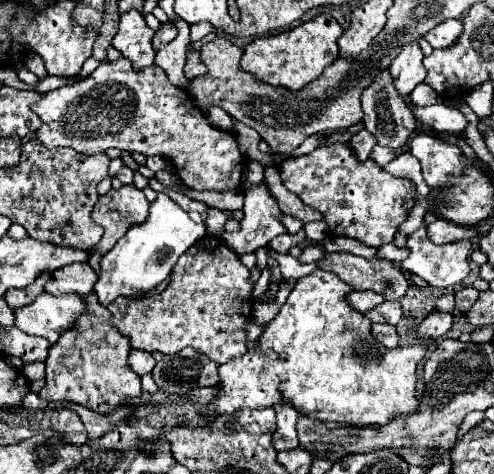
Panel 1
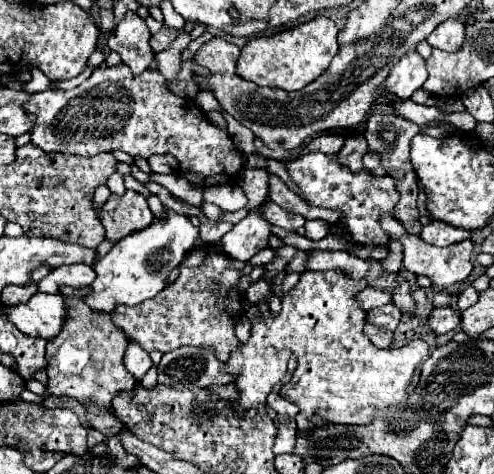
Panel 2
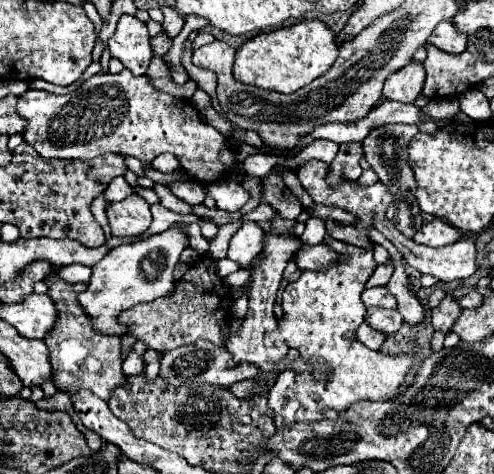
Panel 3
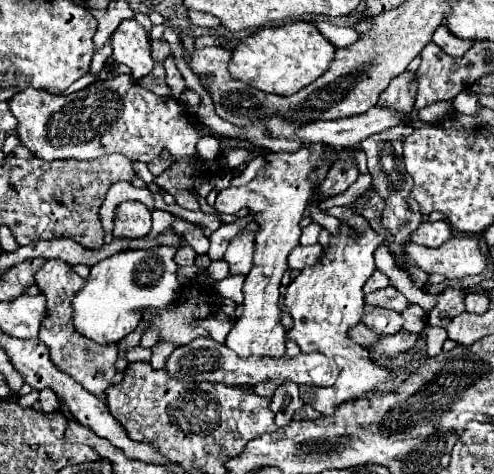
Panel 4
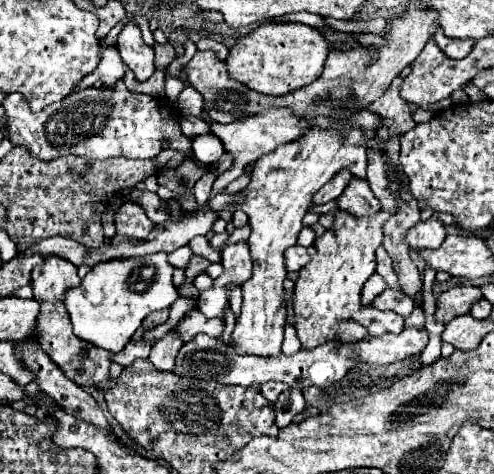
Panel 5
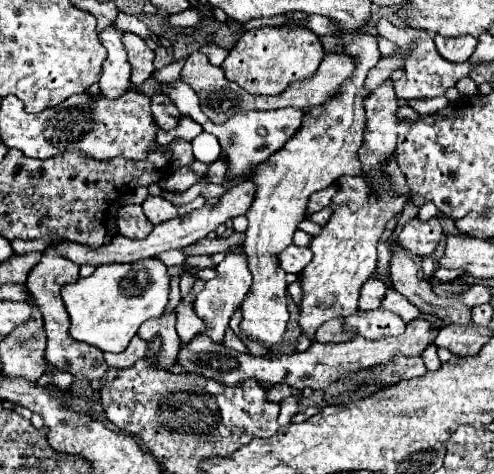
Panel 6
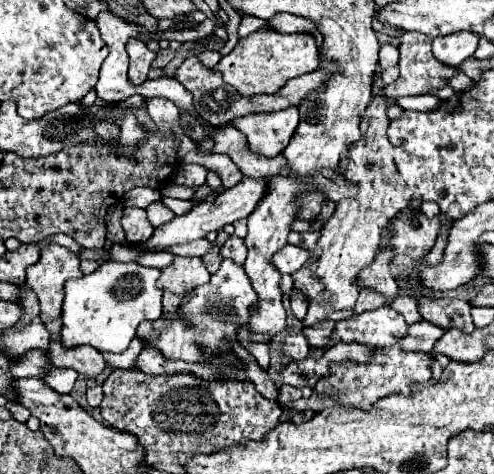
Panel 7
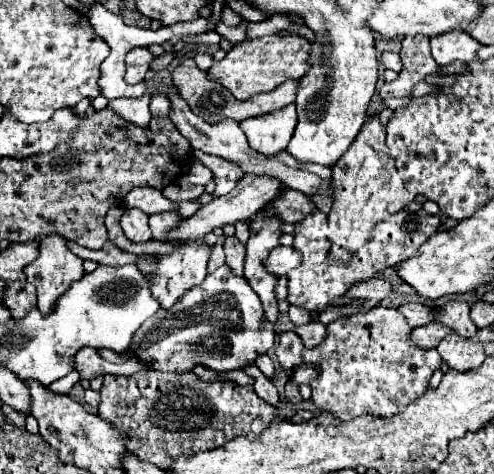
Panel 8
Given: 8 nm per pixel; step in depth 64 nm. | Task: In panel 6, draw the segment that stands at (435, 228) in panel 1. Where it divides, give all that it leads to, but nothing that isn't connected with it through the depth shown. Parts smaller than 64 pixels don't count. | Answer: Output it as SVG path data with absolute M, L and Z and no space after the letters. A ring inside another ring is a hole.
M420 218L408 220L396 236L396 242L414 256L428 256L436 250L442 236L442 226L438 218L422 222Z

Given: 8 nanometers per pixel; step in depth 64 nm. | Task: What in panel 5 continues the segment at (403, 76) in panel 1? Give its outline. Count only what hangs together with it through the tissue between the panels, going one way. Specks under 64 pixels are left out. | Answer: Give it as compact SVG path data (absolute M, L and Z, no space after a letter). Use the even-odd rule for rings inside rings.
M394 78L392 84L388 86L388 90L378 100L368 104L368 108L366 108L382 120L382 126L376 130L376 136L374 136L380 142L386 142L392 136L410 130L416 124L412 120L408 104L400 96L400 80L402 78Z

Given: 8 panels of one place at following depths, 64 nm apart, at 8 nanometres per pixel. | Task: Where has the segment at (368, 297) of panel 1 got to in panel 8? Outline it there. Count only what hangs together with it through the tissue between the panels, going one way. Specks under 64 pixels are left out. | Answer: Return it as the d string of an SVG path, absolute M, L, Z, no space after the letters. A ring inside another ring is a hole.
M404 304L404 306L400 306L398 310L406 316L406 320L408 320L414 328L424 326L424 324L430 324L430 322L434 322L434 318L436 318L436 308L428 308L428 306L424 306L424 304Z

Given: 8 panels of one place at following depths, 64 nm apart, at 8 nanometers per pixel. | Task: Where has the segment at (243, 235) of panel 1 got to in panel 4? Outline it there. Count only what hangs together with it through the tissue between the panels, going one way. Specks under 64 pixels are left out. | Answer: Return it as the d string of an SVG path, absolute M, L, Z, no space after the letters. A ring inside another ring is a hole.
M244 234L244 236L236 236L232 238L226 254L224 254L224 262L230 264L230 276L232 274L242 274L248 276L248 272L252 270L252 252L254 252L254 234Z

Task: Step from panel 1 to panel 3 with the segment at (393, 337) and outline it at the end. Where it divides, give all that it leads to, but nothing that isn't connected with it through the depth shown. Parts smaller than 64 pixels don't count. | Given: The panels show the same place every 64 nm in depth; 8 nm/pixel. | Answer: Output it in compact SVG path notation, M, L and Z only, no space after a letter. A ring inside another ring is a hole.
M360 324L360 328L356 330L354 338L360 340L364 346L374 348L374 350L380 350L380 346L382 346L384 340L386 340L386 336L384 336L382 332L376 332L376 330L368 328L368 324Z

